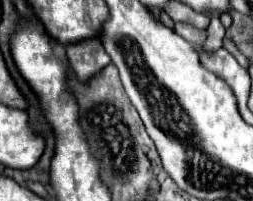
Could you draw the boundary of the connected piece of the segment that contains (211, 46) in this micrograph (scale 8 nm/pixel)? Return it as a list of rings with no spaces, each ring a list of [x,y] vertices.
[[[219,16],[211,18],[211,24],[207,28],[207,42],[205,42],[205,50],[217,50],[221,48],[221,40],[225,36],[225,28],[219,20]]]

